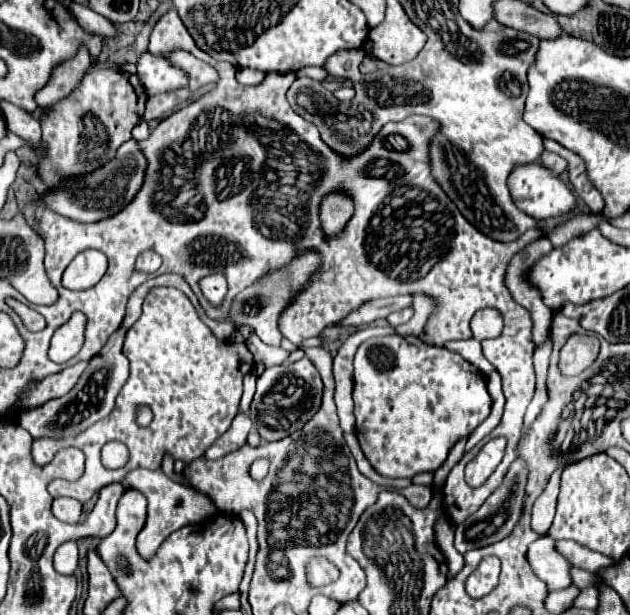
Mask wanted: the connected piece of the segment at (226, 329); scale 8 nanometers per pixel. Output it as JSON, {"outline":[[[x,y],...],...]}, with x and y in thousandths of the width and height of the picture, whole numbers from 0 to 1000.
{"outline":[[[316,502],[313,509],[316,509],[319,522],[325,522],[325,528],[332,528],[332,535],[338,538],[338,545],[341,545],[348,554],[360,554],[360,551],[363,551],[363,545],[373,538],[370,525],[344,525],[344,522],[338,522],[338,519],[332,519],[332,515],[325,519],[322,502]]]}

